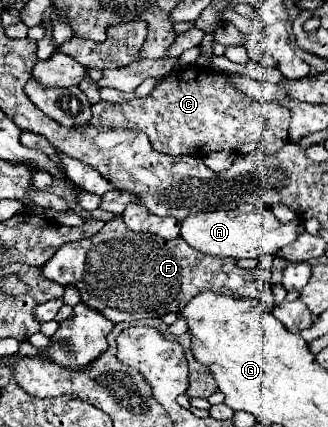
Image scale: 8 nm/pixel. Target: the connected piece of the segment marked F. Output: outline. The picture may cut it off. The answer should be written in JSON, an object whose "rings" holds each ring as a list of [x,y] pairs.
{"rings":[[[111,219],[103,225],[99,233],[95,233],[89,239],[81,239],[75,243],[63,245],[55,257],[48,261],[42,268],[43,277],[49,281],[55,281],[59,285],[73,285],[81,293],[81,301],[105,315],[113,323],[121,321],[141,321],[151,317],[163,317],[171,311],[181,311],[195,295],[203,291],[223,293],[229,297],[247,297],[257,299],[265,309],[273,309],[275,297],[271,291],[271,271],[263,269],[241,269],[235,265],[235,259],[231,257],[213,257],[205,255],[193,247],[189,247],[181,237],[167,241],[151,233],[135,233],[127,229],[123,219]]]}

